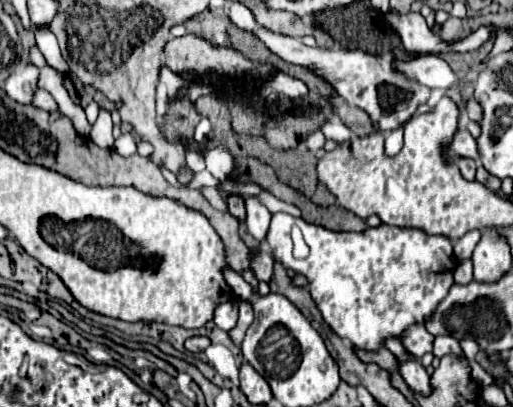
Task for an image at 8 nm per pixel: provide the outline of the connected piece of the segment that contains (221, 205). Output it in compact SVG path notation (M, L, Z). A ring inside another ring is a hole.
M203 188L201 192L203 192L203 196L205 196L217 210L225 210L225 200L221 198L221 194L219 194L217 190L213 190L213 188Z

